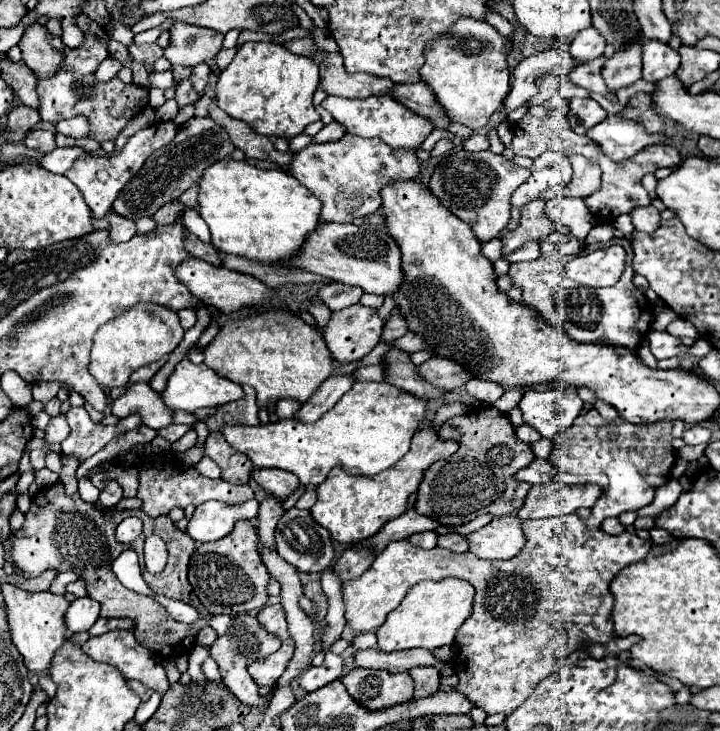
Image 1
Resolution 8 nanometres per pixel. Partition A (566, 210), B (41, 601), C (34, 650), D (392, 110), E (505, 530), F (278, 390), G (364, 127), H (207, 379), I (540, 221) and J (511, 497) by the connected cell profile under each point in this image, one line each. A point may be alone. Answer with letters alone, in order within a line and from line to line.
A
B C
D G
E
F
H
I
J

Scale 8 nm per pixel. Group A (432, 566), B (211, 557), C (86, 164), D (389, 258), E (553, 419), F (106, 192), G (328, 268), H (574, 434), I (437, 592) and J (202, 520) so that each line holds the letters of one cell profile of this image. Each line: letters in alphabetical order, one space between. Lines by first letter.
A
B
C F
D G
E
H
I
J

